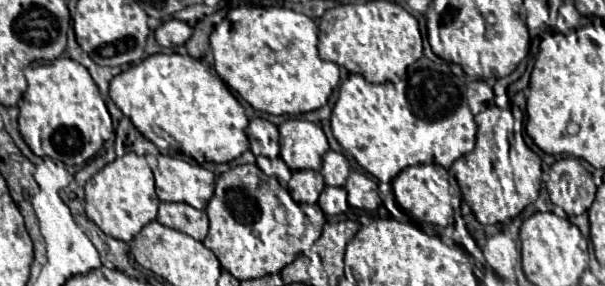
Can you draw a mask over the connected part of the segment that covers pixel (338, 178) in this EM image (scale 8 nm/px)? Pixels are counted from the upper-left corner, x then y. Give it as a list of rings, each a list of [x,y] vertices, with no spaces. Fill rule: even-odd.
[[[329,150],[323,156],[323,168],[321,176],[325,178],[327,186],[345,186],[345,180],[349,176],[349,162],[341,152]]]

